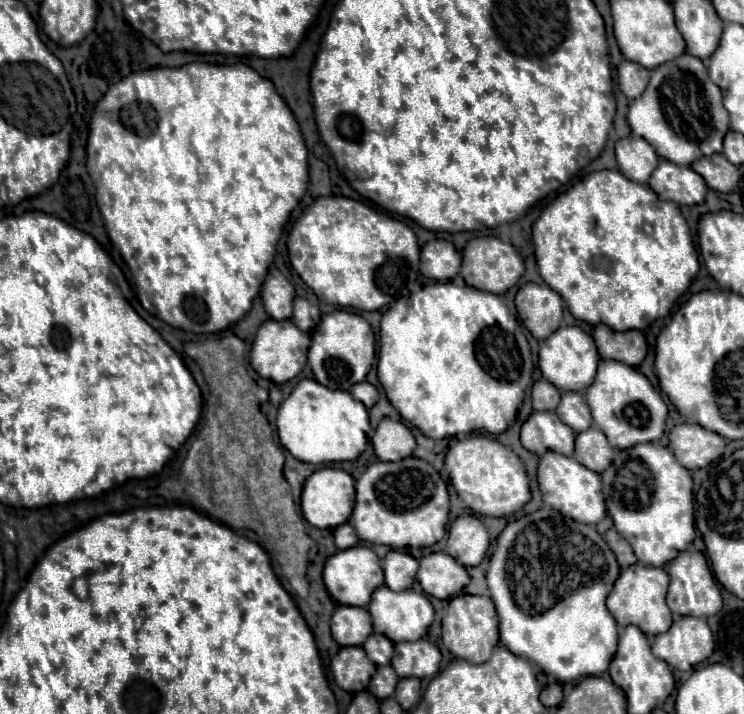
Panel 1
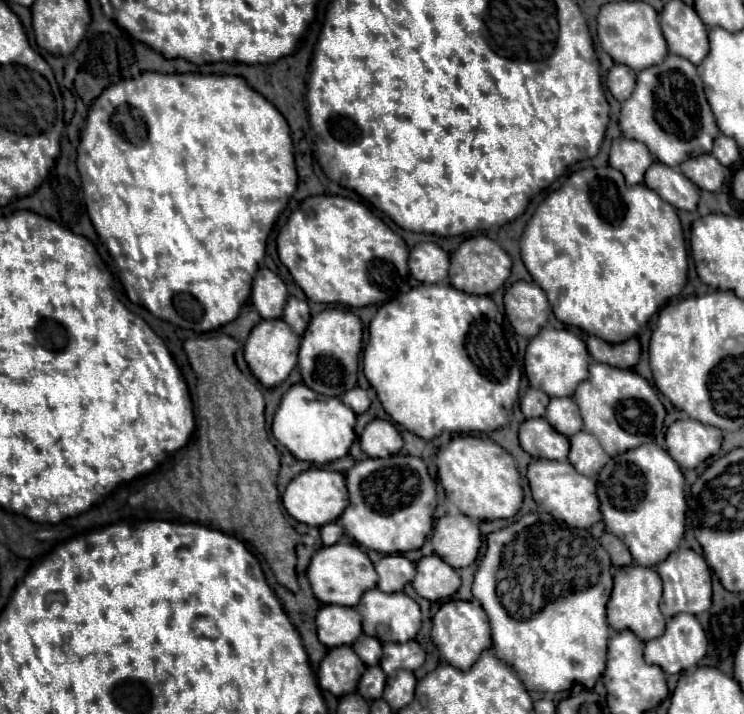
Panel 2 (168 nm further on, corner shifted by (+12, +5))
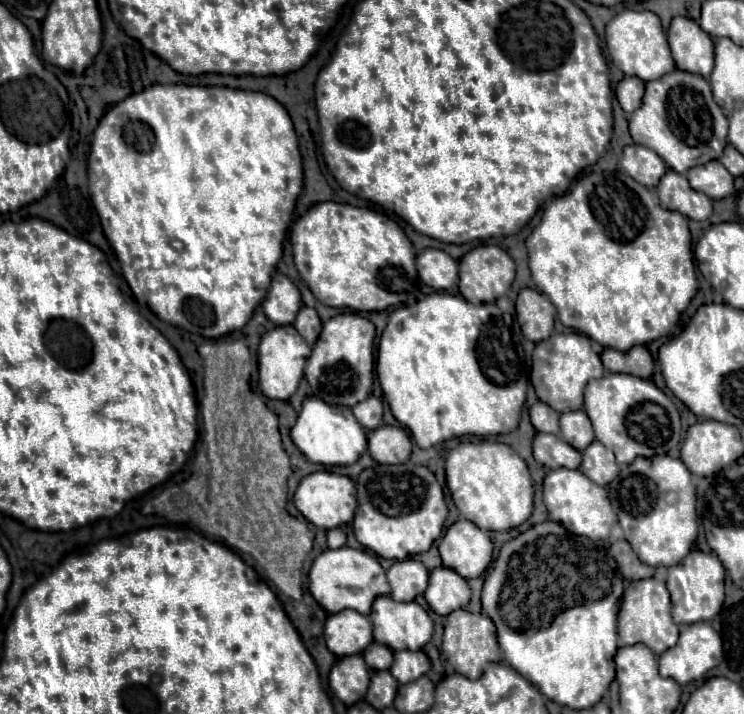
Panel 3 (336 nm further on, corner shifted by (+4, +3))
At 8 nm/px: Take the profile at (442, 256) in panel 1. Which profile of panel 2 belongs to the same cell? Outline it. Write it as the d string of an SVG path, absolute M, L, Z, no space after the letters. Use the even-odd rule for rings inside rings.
M418 243L410 251L410 273L422 283L442 283L448 277L450 257L436 243Z

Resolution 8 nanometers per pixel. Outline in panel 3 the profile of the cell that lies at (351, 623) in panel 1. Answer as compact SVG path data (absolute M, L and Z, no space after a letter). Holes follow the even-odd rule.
M344 609L326 619L324 639L334 655L356 655L372 643L372 623L366 615Z

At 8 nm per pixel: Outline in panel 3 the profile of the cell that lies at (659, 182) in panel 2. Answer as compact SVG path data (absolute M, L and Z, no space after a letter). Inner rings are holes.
M668 169L664 177L660 179L656 191L658 191L662 207L666 209L680 211L682 215L696 221L704 221L712 215L712 199L700 191L694 191L686 175L682 173Z

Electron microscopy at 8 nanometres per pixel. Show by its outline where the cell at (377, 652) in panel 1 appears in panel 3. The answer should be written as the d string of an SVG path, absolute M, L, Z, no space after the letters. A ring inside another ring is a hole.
M370 643L362 655L364 655L364 661L368 663L368 667L374 671L382 671L392 665L392 649L388 649L380 643Z

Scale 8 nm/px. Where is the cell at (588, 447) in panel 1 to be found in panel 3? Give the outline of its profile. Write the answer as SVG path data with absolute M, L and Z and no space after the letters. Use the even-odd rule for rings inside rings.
M592 441L582 451L582 465L580 471L588 475L598 485L608 485L618 475L618 463L608 447L604 447L600 441Z

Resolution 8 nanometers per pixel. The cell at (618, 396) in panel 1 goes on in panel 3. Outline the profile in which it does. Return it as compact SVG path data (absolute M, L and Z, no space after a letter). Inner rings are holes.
M606 373L600 379L588 381L588 387L584 391L584 411L588 413L592 425L594 425L594 435L600 443L610 447L616 455L618 463L632 463L640 455L676 455L678 447L682 443L682 427L680 427L680 415L670 401L654 383L652 379L640 379L634 375L624 375L624 373Z

